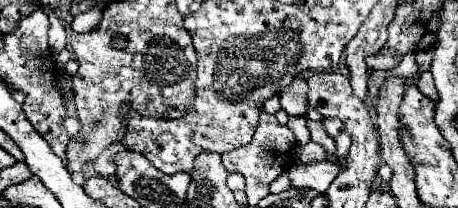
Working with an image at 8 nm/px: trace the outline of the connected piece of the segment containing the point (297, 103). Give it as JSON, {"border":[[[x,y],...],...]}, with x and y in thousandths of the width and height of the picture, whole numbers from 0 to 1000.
{"border":[[[646,375],[633,413],[616,423],[611,442],[611,510],[638,558],[668,558],[668,385]]]}

